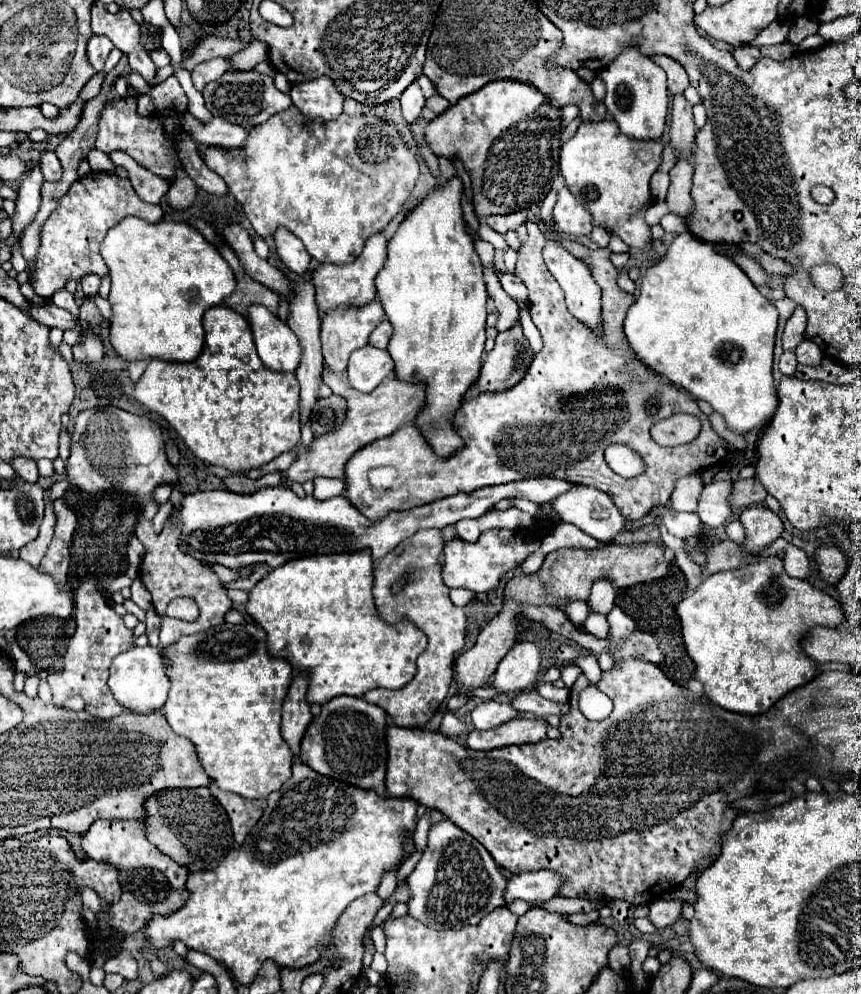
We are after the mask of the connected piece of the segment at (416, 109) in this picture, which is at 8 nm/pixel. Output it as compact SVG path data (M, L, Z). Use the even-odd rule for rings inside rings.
M411 83L411 87L407 87L403 91L403 95L399 97L401 103L401 115L407 123L413 123L421 117L423 105L425 105L425 97L421 93L421 87L417 83Z

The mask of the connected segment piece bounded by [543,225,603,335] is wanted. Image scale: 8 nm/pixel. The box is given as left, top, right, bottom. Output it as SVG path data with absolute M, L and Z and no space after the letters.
M547 227L547 243L543 247L543 259L545 259L545 265L549 267L551 275L557 279L557 283L561 285L563 293L565 293L565 301L567 301L567 307L569 311L573 313L575 319L579 319L585 327L589 327L593 333L601 335L603 333L603 319L601 319L601 287L595 283L589 267L579 261L577 257L573 257L567 249L563 249L561 241L559 241L559 235L557 235L557 229Z

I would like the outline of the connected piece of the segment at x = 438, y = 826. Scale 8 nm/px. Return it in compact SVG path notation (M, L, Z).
M443 819L431 825L429 847L415 871L407 877L407 883L413 893L407 903L409 915L431 929L463 929L477 925L487 913L503 905L503 887L507 879L477 839L449 819Z

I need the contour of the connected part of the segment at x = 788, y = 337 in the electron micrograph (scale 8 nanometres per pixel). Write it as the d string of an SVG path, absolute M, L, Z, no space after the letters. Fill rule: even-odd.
M799 305L797 309L795 309L795 313L791 315L791 319L787 321L787 325L785 325L785 331L783 331L783 349L787 351L787 349L795 349L803 339L805 339L805 321L807 321L807 317L805 317L805 309Z

